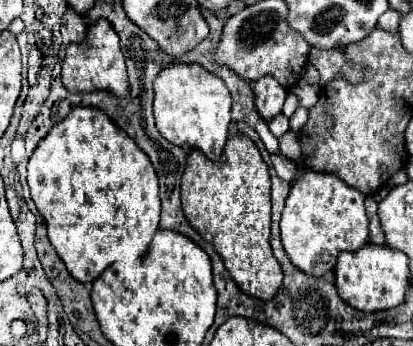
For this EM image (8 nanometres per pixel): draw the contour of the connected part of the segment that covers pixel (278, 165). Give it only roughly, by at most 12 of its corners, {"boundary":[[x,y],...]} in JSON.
{"boundary":[[272,154],[272,164],[282,180],[292,182],[296,164],[282,154]]}

